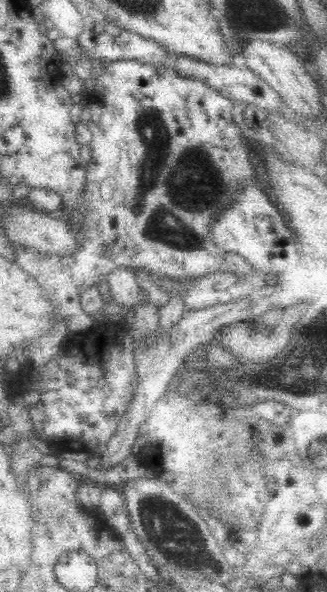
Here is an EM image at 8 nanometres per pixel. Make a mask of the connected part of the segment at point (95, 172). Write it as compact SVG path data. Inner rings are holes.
M115 60L99 65L98 71L89 85L82 89L81 95L81 128L86 150L86 184L82 194L82 205L87 210L85 223L89 225L92 224L90 219L99 219L111 227L127 229L127 233L137 231L137 235L143 233L143 237L151 239L159 247L171 247L179 251L193 251L201 247L203 274L224 268L224 255L227 252L219 250L213 244L208 229L215 217L233 203L237 189L243 189L253 179L251 163L262 165L234 124L234 102L231 98L223 96L205 80L185 77L171 67L139 60ZM87 103L89 107L97 103L95 109L91 109L89 123Z

